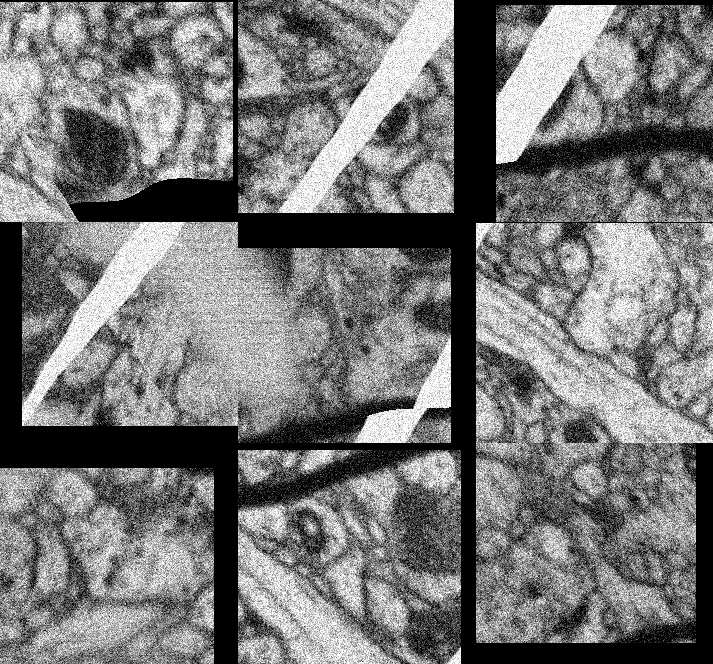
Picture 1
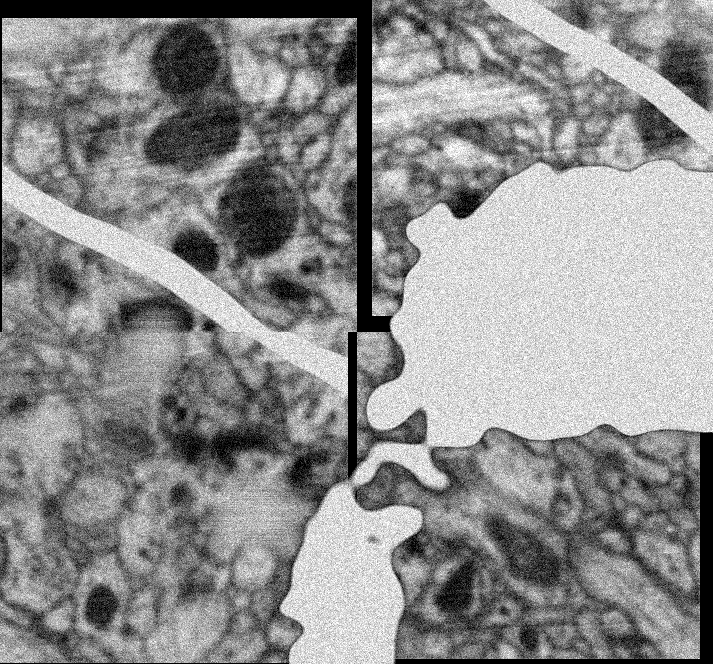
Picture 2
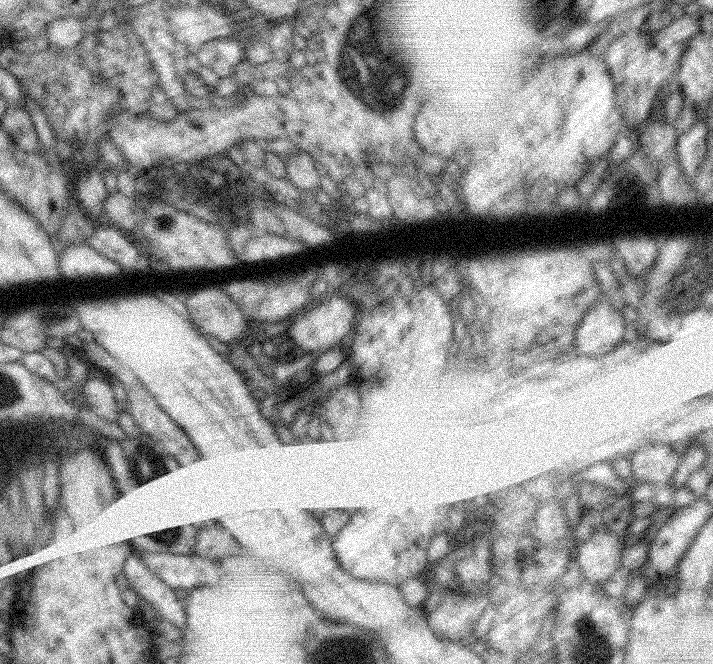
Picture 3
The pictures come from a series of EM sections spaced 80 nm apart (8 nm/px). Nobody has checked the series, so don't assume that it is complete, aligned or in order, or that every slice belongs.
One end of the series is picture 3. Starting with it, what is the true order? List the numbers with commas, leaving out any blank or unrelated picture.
3, 1, 2

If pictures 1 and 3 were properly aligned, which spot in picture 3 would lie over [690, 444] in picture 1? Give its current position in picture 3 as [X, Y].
[338, 50]

